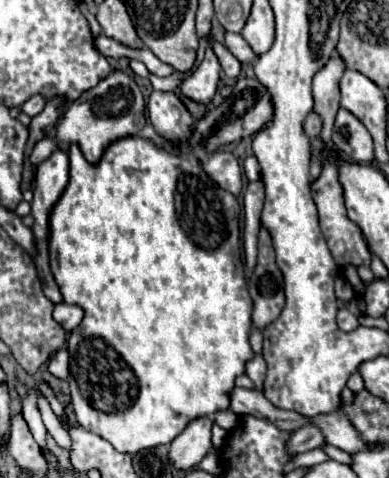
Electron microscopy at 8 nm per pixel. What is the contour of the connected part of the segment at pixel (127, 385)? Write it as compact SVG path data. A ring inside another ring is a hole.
M139 136L121 138L113 142L105 150L97 166L89 164L77 146L71 146L69 162L71 162L69 184L65 192L61 194L59 202L55 204L51 218L49 218L49 228L51 228L49 258L51 258L51 272L63 294L63 300L67 304L77 304L79 308L85 310L83 322L79 324L79 328L71 332L67 340L67 348L71 354L69 390L71 390L71 404L73 404L76 420L85 430L107 440L117 452L137 454L147 448L171 444L185 430L189 422L203 418L203 416L211 416L221 410L229 410L231 392L235 388L235 378L245 374L245 364L253 360L253 350L249 344L253 300L247 292L245 266L241 262L237 196L221 190L203 170L199 170L199 166L195 166L197 162L189 162L187 158L165 152L163 148L157 148L157 144L153 144L151 140L139 138Z

